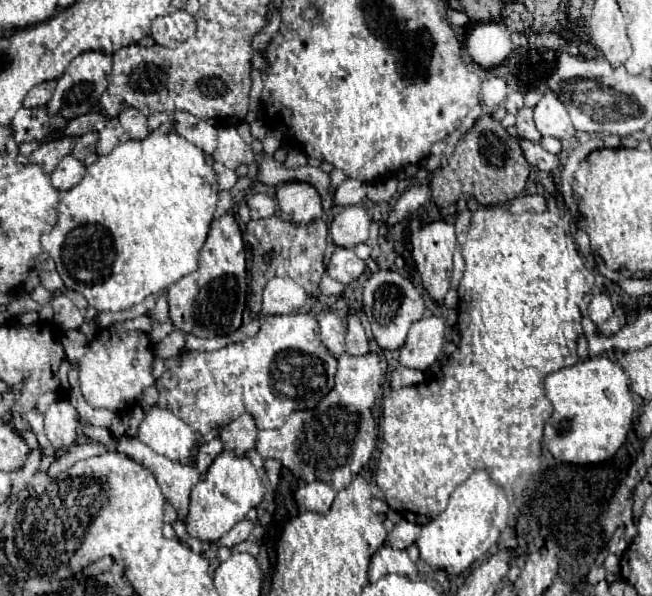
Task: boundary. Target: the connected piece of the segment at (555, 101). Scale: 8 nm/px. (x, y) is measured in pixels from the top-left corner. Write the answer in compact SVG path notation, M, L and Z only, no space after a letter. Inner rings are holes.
M552 91L546 93L538 101L538 105L534 109L534 123L542 135L550 135L560 141L574 137L574 125L570 121L568 109Z

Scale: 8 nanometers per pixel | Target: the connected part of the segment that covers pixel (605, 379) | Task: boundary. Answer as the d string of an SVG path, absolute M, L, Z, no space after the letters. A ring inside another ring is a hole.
M590 357L572 367L560 369L544 381L552 415L544 425L544 445L556 461L588 465L610 459L626 441L635 404L628 391L628 377L608 357Z

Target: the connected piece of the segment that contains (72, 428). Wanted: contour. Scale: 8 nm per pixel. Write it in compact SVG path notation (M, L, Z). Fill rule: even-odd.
M54 401L46 415L44 415L44 427L46 427L46 437L50 439L52 447L56 447L56 455L60 457L68 449L74 447L76 439L76 409L68 401Z

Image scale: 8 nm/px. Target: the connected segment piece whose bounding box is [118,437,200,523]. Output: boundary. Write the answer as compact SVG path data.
M124 437L118 443L118 451L124 455L130 455L130 459L142 463L156 475L158 485L164 491L164 497L176 509L178 519L186 523L190 491L198 483L200 471L194 465L174 463L174 461L150 451L150 447L146 447L142 441L130 439L130 437Z

